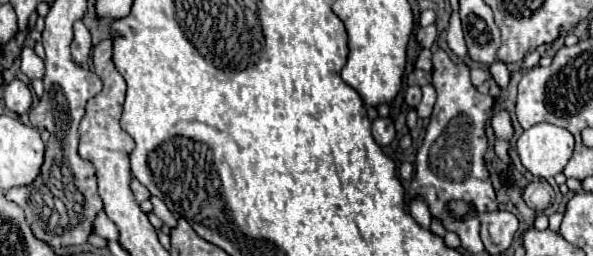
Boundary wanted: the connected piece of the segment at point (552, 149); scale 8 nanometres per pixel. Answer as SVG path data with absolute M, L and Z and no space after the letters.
M539 123L523 131L517 139L517 155L527 171L535 177L549 179L561 173L573 155L575 139L567 129Z

